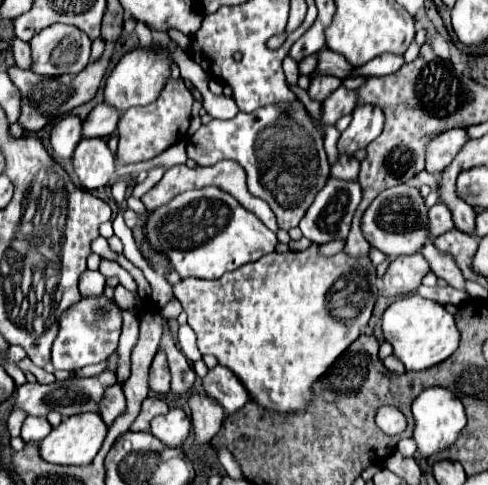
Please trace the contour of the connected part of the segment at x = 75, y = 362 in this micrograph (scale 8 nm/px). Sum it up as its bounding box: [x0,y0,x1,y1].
[52,296,122,372]

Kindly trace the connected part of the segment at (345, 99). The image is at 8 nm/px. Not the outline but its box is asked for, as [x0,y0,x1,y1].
[322,86,358,124]

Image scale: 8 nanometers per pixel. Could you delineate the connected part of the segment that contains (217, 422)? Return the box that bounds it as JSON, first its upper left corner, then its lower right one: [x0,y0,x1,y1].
[188,390,224,446]

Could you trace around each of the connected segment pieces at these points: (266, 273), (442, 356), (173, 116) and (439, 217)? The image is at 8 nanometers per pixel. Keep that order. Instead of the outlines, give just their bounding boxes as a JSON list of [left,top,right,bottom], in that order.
[[174,244,378,412],[382,294,460,370],[117,78,194,164],[428,202,454,240]]

